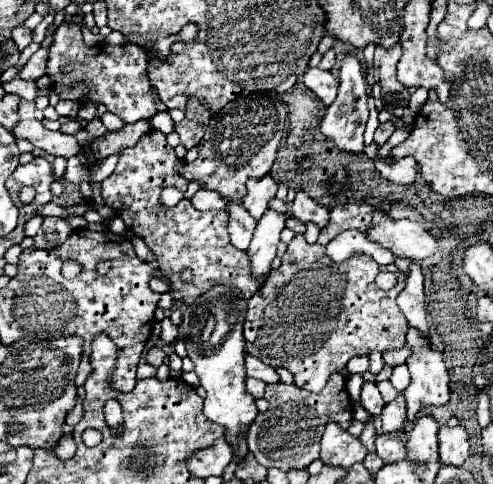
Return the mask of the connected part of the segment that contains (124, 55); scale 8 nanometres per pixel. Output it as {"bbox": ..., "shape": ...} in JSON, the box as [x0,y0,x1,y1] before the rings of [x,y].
{"bbox":[46,22,175,124],"shape":[[[62,22],[54,34],[54,44],[50,46],[50,60],[46,74],[50,76],[54,92],[62,100],[72,100],[78,104],[104,104],[108,112],[116,114],[122,122],[134,124],[138,120],[150,120],[157,112],[152,94],[152,84],[148,80],[148,60],[153,55],[167,59],[175,38],[172,34],[158,34],[152,52],[138,44],[96,44],[86,46],[82,40],[82,30],[78,22]]]}

